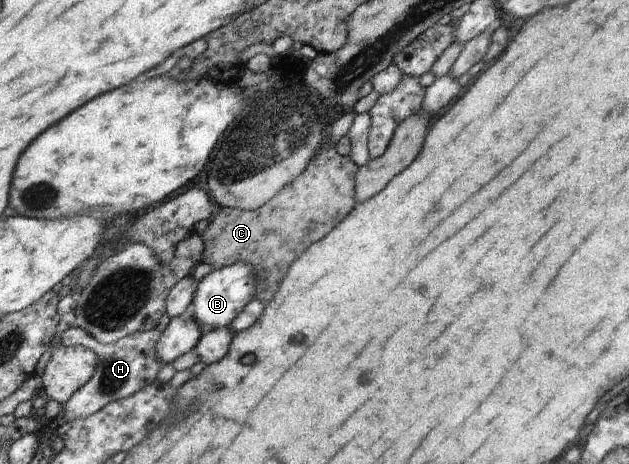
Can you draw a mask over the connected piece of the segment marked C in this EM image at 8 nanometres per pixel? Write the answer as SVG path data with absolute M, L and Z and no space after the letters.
M326 140L306 171L264 207L254 211L222 207L202 234L206 245L202 262L210 264L213 270L235 263L252 264L258 278L254 298L268 305L275 298L289 268L305 250L323 240L353 212L357 204L356 176L359 167L350 156L341 156Z

